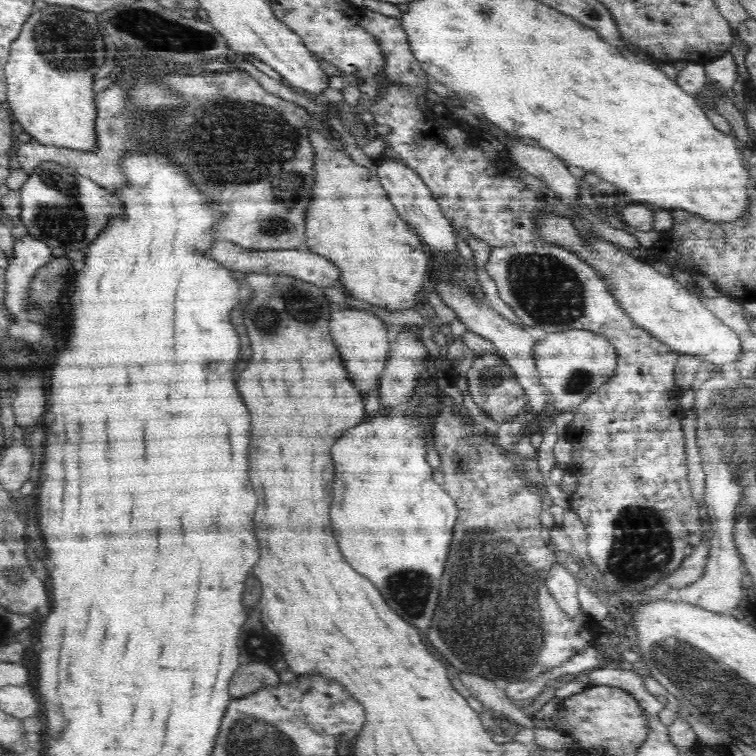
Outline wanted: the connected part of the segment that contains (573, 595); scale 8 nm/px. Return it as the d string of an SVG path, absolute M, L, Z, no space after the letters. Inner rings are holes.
M554 564L545 584L565 616L572 618L581 614L580 601L577 598L580 582L575 575L570 574L566 566Z

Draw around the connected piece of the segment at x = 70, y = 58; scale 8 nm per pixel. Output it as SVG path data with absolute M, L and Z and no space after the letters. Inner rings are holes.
M48 5L44 10L37 10L38 12L32 12L32 18L28 18L28 20L24 22L22 32L20 32L20 38L16 38L16 42L12 44L12 52L8 57L8 62L5 64L5 80L8 86L7 102L9 109L12 110L13 117L18 121L17 125L37 142L40 142L45 146L52 146L61 149L94 152L96 146L99 145L95 131L98 111L96 111L96 100L94 92L92 92L92 80L94 80L96 70L100 68L100 58L98 58L98 54L96 54L96 46L94 46L94 40L96 40L96 34L98 34L96 18L94 18L92 12L86 12L85 10L80 10L71 6Z

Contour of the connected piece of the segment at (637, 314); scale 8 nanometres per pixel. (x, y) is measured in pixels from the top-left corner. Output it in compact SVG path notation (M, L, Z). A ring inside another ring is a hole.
M537 213L536 233L544 241L554 243L576 253L582 257L598 276L607 284L612 296L626 311L626 314L637 324L647 330L652 336L659 338L674 352L696 355L704 364L712 369L719 369L728 363L736 363L741 358L742 343L740 337L726 326L714 313L702 304L696 294L692 294L678 281L666 278L648 264L640 262L638 257L630 251L623 250L609 240L594 238L590 244L582 242L576 236L576 229L572 218Z

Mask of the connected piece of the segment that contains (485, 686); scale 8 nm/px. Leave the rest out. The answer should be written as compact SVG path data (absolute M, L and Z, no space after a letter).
M460 674L459 676L470 695L480 701L486 710L504 713L514 724L521 724L526 728L533 728L532 716L522 711L520 705L512 703L502 689L498 689L492 680L474 676L473 674Z

